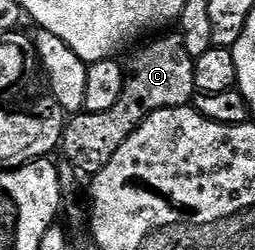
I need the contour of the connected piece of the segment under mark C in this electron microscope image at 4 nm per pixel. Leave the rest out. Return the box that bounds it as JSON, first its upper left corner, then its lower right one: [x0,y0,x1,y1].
[59,35,197,174]

